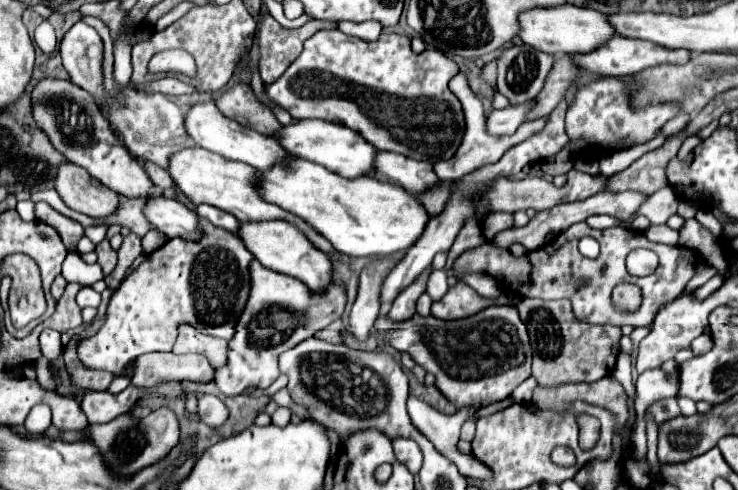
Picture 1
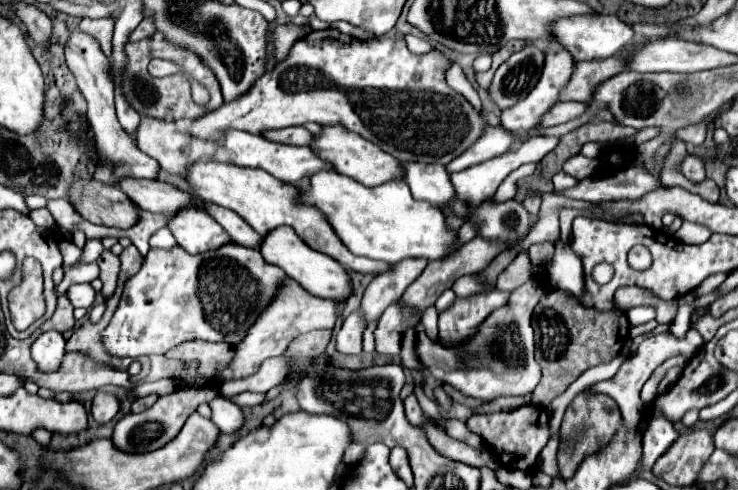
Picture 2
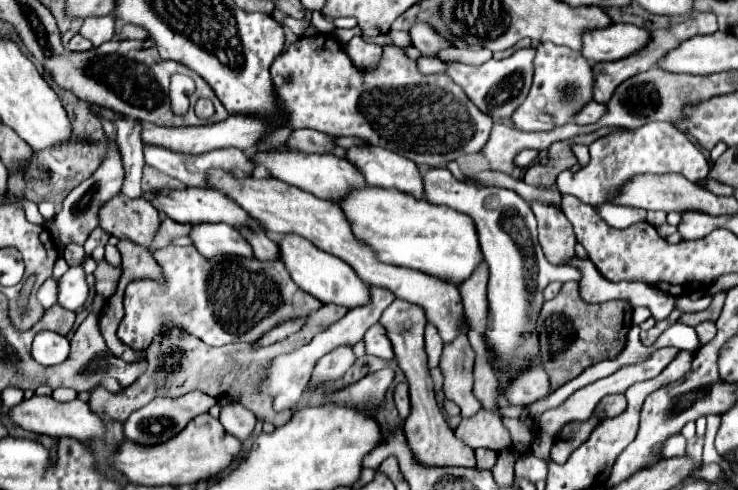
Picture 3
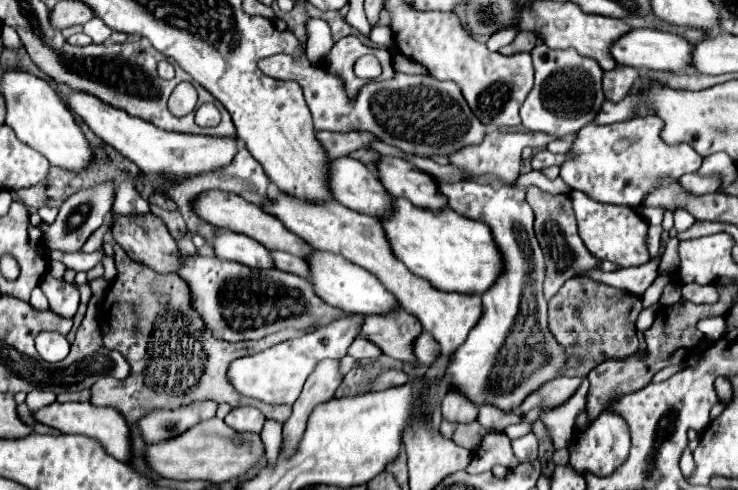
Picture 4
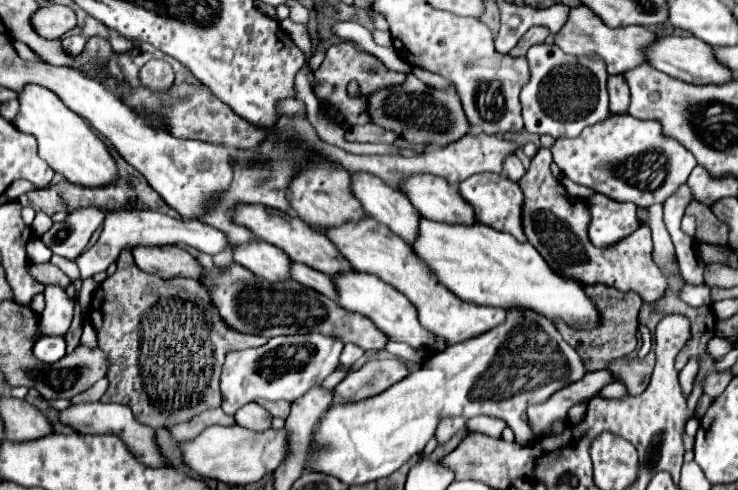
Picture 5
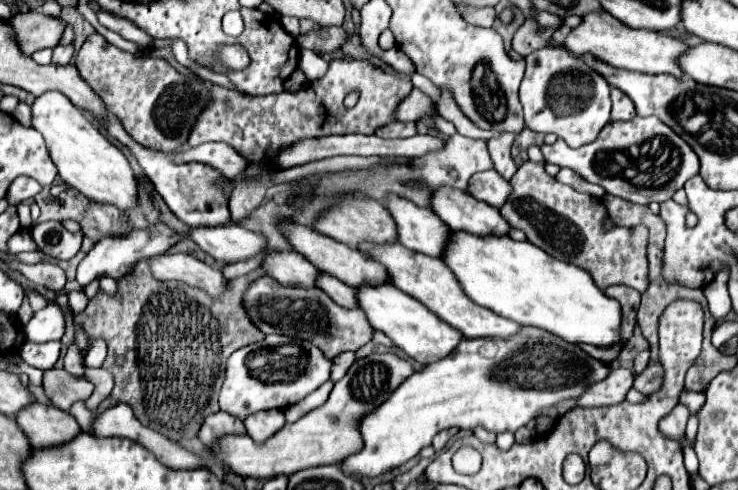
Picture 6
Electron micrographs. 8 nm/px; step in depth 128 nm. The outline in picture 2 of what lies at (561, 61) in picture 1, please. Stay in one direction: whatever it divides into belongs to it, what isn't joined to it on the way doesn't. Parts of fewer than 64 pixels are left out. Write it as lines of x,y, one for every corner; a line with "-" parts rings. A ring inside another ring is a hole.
626,52
606,58
606,60
588,60
588,62
576,62
574,72
568,80
568,84
562,88
558,102
586,102
592,96
592,88
596,88
596,82
608,80
608,76
614,76
616,72
624,70

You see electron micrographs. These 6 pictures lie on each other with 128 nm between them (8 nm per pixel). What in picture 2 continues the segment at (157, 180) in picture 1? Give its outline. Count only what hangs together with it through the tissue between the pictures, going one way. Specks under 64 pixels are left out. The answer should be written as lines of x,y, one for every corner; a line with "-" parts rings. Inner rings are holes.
74,30
70,34
70,38
66,40
64,56
66,56
66,66
74,74
76,84
78,84
82,96
88,102
86,116
88,116
90,128
94,132
96,148
98,148
100,158
102,158
102,164
96,168
94,178
96,180
104,180
106,184
118,184
118,180
124,178
124,176
158,178
160,164
156,164
156,160
152,160
150,156
146,156
144,152
138,150
136,140
128,132
124,132
124,128
120,126
120,122
116,118
116,110
114,110
114,82
112,82
112,76
110,76
110,60
104,56
98,40
92,38
90,34
82,32
82,30

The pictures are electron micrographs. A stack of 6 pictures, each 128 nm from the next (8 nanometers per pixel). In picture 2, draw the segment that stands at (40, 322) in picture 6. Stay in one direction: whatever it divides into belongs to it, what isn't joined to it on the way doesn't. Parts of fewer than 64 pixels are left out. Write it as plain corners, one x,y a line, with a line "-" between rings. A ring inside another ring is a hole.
92,238
86,242
84,246
84,254
82,254
82,260
80,264
86,264
86,262
96,262
96,258
102,254
102,240
100,238
-
74,284
68,288
66,294
68,294
74,308
90,308
96,298
96,292
90,284

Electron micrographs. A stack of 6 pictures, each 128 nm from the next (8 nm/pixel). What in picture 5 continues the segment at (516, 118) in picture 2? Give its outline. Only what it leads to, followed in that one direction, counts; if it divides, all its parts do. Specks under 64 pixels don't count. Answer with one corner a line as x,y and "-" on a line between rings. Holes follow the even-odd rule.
542,42
528,50
528,62
530,62
530,82
522,88
520,100
522,100
522,118
524,128
532,134
550,134
554,138
574,138
578,136
586,126
592,126
596,122
602,122
608,118
608,92
606,92
606,64
598,56
570,56
556,48
556,44

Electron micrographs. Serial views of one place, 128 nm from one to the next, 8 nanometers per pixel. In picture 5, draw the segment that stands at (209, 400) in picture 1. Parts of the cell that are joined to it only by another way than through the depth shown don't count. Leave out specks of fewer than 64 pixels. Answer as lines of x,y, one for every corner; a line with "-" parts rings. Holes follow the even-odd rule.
250,402
246,404
244,408
240,408
236,414
234,414
234,420
238,426
242,428
248,428
248,430
256,430
256,432
264,432
270,428
270,422
272,422
272,416
268,410
264,410
262,406

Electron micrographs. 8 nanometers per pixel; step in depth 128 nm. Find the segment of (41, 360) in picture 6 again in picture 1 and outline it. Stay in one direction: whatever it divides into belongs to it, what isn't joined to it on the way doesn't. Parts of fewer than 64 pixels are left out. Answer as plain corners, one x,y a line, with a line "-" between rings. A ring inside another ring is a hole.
44,330
40,334
40,350
48,360
54,360
62,354
62,344
60,344
60,332
56,330

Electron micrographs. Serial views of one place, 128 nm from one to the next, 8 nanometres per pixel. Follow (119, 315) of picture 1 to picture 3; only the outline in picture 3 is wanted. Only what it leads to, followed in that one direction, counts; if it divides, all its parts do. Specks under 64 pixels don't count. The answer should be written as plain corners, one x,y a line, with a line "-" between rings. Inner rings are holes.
166,246
154,252
156,262
162,268
162,280
134,280
126,286
124,292
124,318
118,326
116,336
130,346
139,358
152,344
156,336
168,334
172,328
178,328
184,334
192,334
210,346
224,346
232,342
252,342
258,340
268,328
274,328
280,320
290,316
308,316
310,312
322,306
320,300
304,292
288,276
280,260
258,260
242,256
216,256
204,258
192,246

